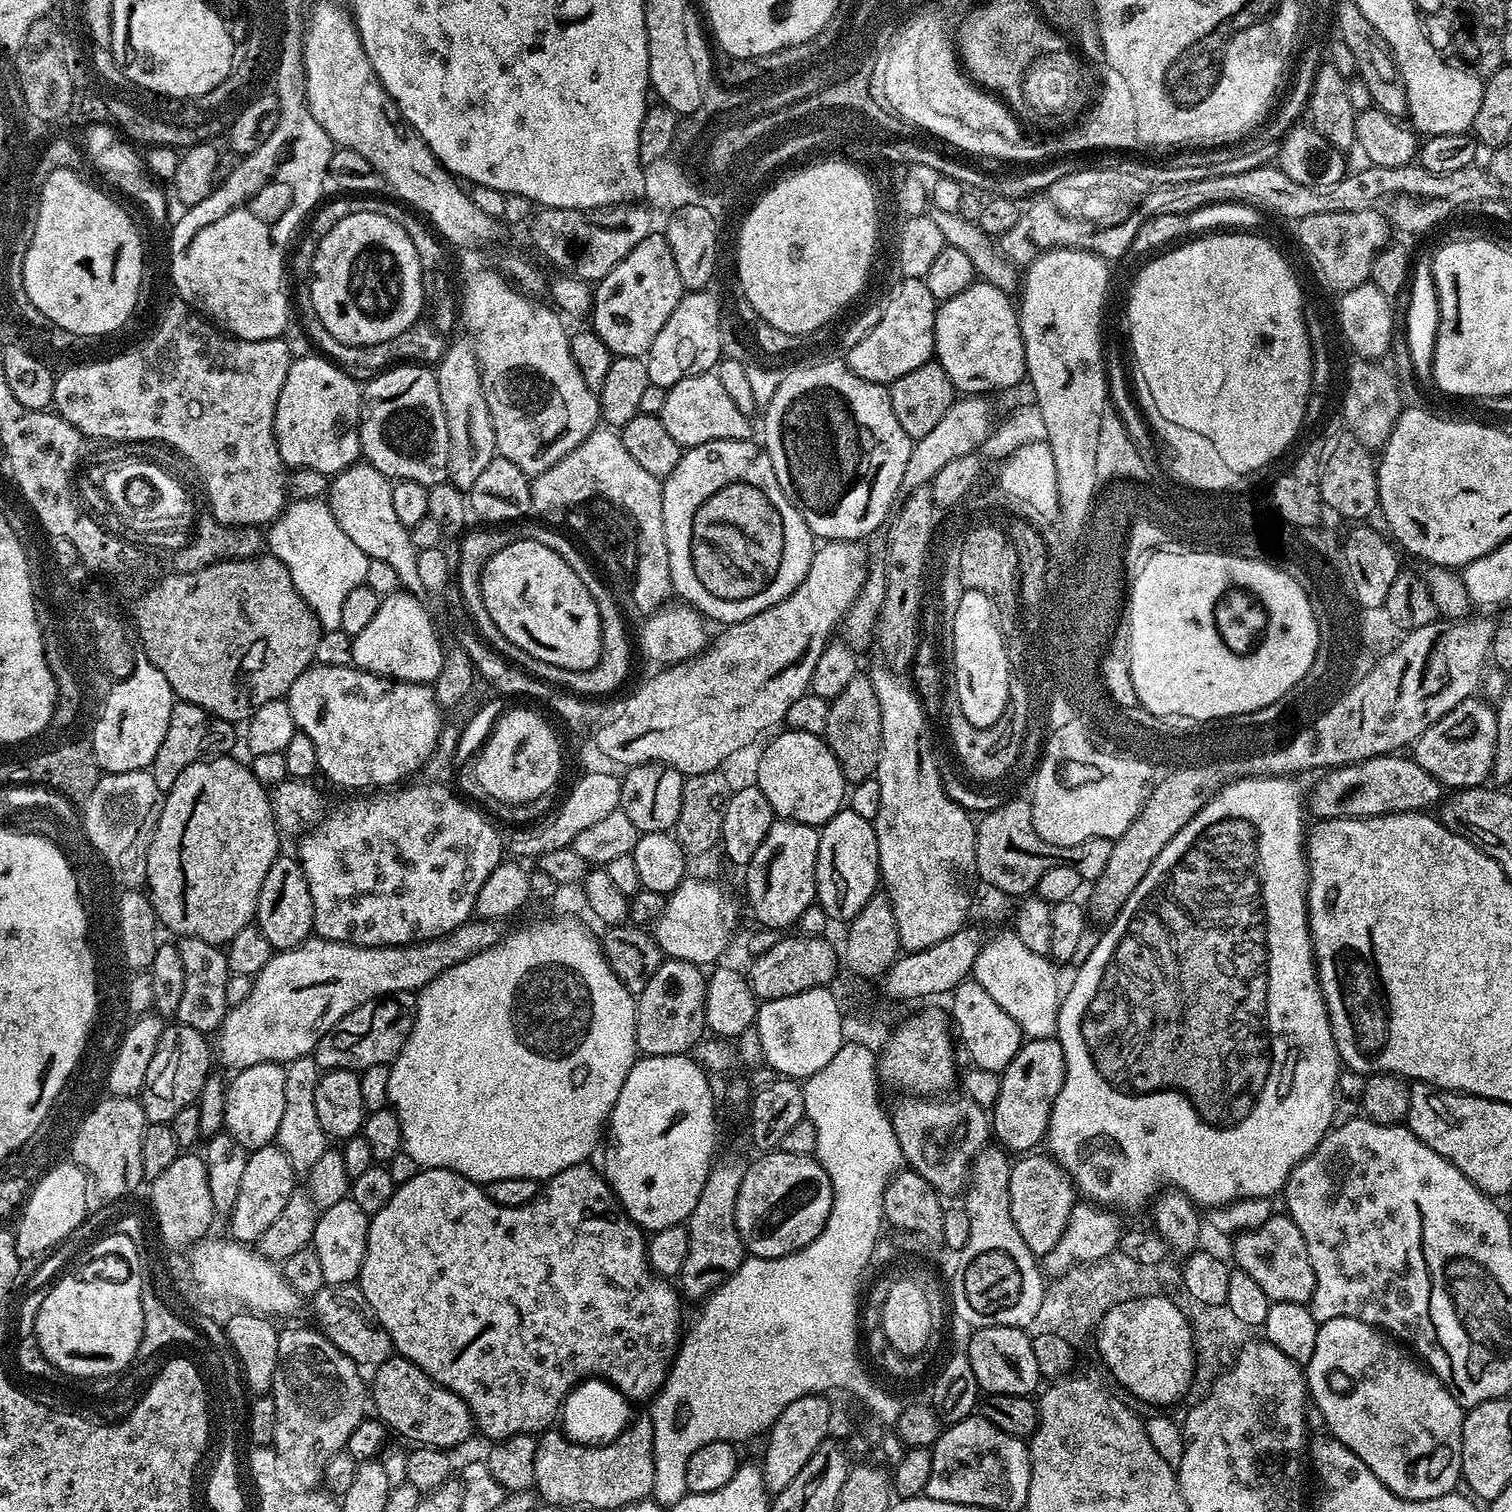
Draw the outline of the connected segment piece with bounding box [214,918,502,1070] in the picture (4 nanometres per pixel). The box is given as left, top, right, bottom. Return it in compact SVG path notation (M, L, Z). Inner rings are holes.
M473 918L450 930L448 936L439 936L436 940L421 940L418 944L406 944L398 948L359 948L357 944L309 938L297 948L277 951L253 979L246 1002L229 1008L224 1015L224 1021L215 1037L217 1040L214 1040L219 1063L221 1060L231 1070L259 1064L283 1066L294 1058L315 1053L322 1034L326 1034L339 1020L346 1018L346 1014L380 996L389 996L392 992L416 992L425 988L431 980L438 978L438 974L450 970L450 966L458 966L458 962L466 962L466 958L499 944L502 939L500 928L501 925L495 920Z

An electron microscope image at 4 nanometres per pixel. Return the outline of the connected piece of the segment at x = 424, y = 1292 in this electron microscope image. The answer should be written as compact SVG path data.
M582 1163L575 1164L572 1168L562 1170L541 1187L537 1199L530 1201L529 1204L518 1206L517 1208L494 1203L481 1185L475 1184L473 1180L462 1178L457 1172L451 1172L445 1168L425 1168L414 1178L410 1178L410 1182L399 1185L394 1194L394 1198L390 1198L390 1202L386 1202L386 1206L382 1206L382 1210L378 1210L378 1214L374 1214L368 1221L368 1249L364 1255L360 1279L358 1281L358 1286L362 1290L366 1302L370 1302L370 1306L374 1310L378 1322L388 1331L388 1337L392 1339L393 1349L395 1349L399 1355L403 1356L404 1359L409 1360L414 1366L421 1368L435 1384L441 1384L443 1388L449 1388L451 1392L458 1394L464 1399L472 1415L473 1425L475 1425L478 1432L481 1432L482 1435L489 1436L489 1441L495 1442L497 1440L505 1440L511 1436L531 1436L533 1434L543 1433L545 1429L551 1425L548 1423L550 1423L552 1419L554 1419L554 1421L557 1419L558 1413L561 1411L561 1403L567 1398L568 1392L581 1380L587 1380L588 1377L596 1377L600 1380L604 1380L608 1384L612 1384L613 1387L623 1394L625 1399L631 1402L637 1402L637 1400L645 1400L645 1402L651 1401L656 1393L663 1388L664 1380L668 1376L668 1370L672 1367L672 1360L676 1356L676 1350L680 1346L682 1339L682 1324L680 1328L681 1293L677 1291L673 1285L672 1289L671 1286L668 1285L671 1283L669 1283L665 1277L655 1275L652 1269L648 1267L648 1250L646 1247L645 1233L626 1215L623 1208L620 1207L620 1201L617 1200L616 1195L613 1194L612 1187L608 1185L603 1175L601 1175L597 1169L595 1172L594 1169L588 1167L589 1165L587 1163Z

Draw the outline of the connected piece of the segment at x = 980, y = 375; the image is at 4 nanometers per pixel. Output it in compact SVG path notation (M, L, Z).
M974 282L962 294L943 301L937 307L934 322L935 363L950 374L950 382L960 394L989 394L1004 392L1025 379L1028 367L1024 361L1024 343L1020 333L1020 318L1013 297L1002 289L985 282Z

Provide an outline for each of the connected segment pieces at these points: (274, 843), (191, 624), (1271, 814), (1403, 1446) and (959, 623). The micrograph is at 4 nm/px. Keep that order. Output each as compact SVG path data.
M231 755L214 756L207 760L199 760L194 766L186 766L182 774L178 774L178 782L163 797L160 805L160 817L156 823L156 829L150 842L150 850L146 854L146 895L152 902L152 908L156 911L156 919L161 925L164 924L172 932L177 932L177 937L193 936L202 938L202 942L210 942L217 946L227 945L229 940L238 934L247 924L253 923L258 906L258 894L262 890L262 882L266 878L266 873L270 871L270 866L274 866L276 857L281 855L280 840L282 833L276 827L276 819L272 813L272 802L270 792L265 785L254 778L251 767L247 763L239 764L236 760L231 760Z
M275 556L223 560L202 570L173 571L171 575L147 589L148 598L139 614L149 662L166 674L176 700L202 706L202 710L223 720L244 722L258 706L287 697L290 686L312 667L322 629L314 610L298 594L286 566Z
M1246 776L1225 784L1202 810L1198 810L1194 818L1190 818L1190 822L1186 822L1186 826L1182 826L1182 830L1178 830L1178 834L1174 834L1174 838L1170 838L1170 842L1166 842L1166 850L1162 850L1162 854L1154 858L1154 866L1146 870L1146 878L1142 878L1134 894L1126 898L1126 906L1122 906L1122 910L1113 918L1111 924L1099 933L1099 940L1094 946L1093 953L1086 959L1086 962L1082 962L1080 967L1075 969L1076 977L1073 978L1069 988L1067 985L1060 1002L1060 1013L1056 1016L1055 1039L1060 1041L1064 1051L1066 1070L1062 1090L1050 1114L1046 1148L1048 1144L1047 1151L1052 1159L1058 1161L1068 1171L1081 1197L1101 1206L1121 1204L1124 1208L1136 1208L1139 1204L1146 1203L1147 1205L1165 1186L1178 1186L1179 1191L1185 1192L1200 1206L1219 1206L1229 1204L1232 1200L1255 1196L1272 1198L1275 1197L1275 1192L1276 1195L1283 1193L1292 1171L1320 1145L1324 1135L1333 1127L1332 1115L1336 1112L1337 1084L1342 1065L1334 1042L1324 995L1320 989L1320 980L1316 976L1316 953L1312 951L1312 935L1308 929L1308 857L1306 855L1306 823L1304 824L1306 792L1300 789L1300 784L1296 780L1299 779L1287 776Z
M1339 1316L1320 1325L1314 1354L1306 1365L1311 1403L1328 1423L1332 1431L1329 1433L1353 1451L1394 1495L1420 1500L1455 1493L1455 1483L1461 1477L1465 1409L1419 1359L1409 1355L1399 1343L1391 1342L1396 1343L1381 1329L1354 1318Z
M964 590L953 624L956 693L962 714L979 728L994 726L1008 705L1006 646L994 602L982 590Z

